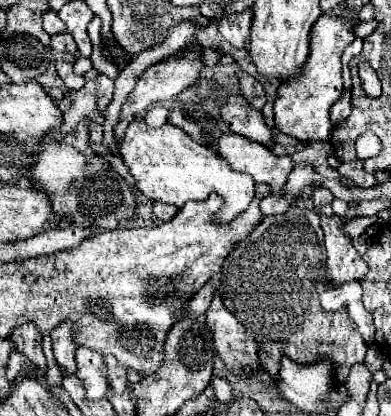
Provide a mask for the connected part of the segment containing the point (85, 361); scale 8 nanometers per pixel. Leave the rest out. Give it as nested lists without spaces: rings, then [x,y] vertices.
[[[78,347],[76,349],[76,363],[78,363],[76,377],[84,383],[88,399],[102,399],[104,393],[108,391],[104,357],[92,349]]]

